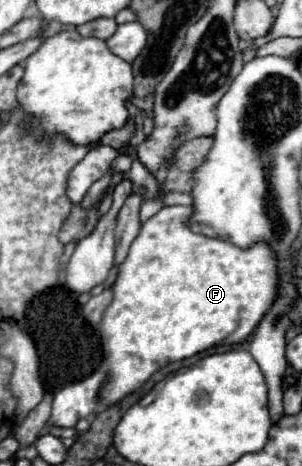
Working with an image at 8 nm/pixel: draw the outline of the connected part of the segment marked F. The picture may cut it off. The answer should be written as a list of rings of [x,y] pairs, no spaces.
[[[163,206],[143,224],[125,262],[119,266],[113,284],[113,302],[101,322],[101,344],[109,364],[109,380],[101,390],[103,404],[113,404],[135,392],[147,378],[171,362],[191,358],[213,346],[243,342],[275,302],[275,292],[279,292],[279,262],[275,250],[267,242],[243,250],[221,238],[193,232],[189,228],[191,216],[191,206]]]

